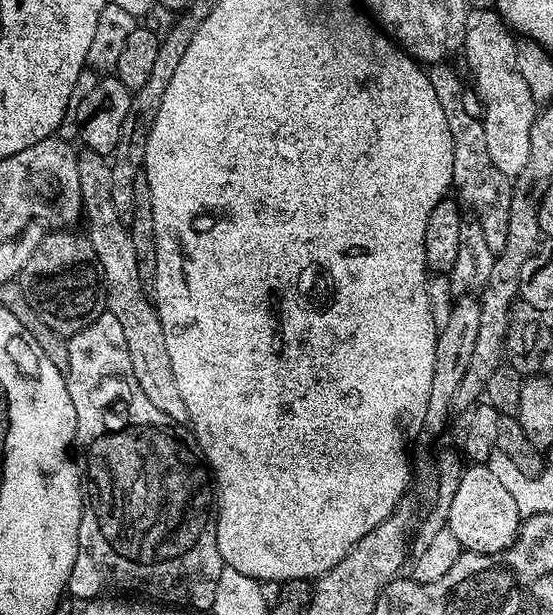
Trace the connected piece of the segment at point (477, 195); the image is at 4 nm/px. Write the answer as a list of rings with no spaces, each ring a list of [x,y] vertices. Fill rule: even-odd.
[[[449,62],[432,65],[428,73],[429,82],[431,86],[435,86],[435,95],[439,97],[439,106],[443,106],[443,120],[451,129],[455,154],[452,191],[455,194],[457,192],[456,199],[462,205],[473,204],[473,212],[477,215],[474,217],[476,223],[481,225],[483,238],[487,238],[487,246],[493,253],[500,254],[507,242],[507,218],[511,214],[513,184],[510,177],[495,170],[495,162],[491,162],[491,154],[487,154],[487,134],[482,117],[472,116],[465,109],[465,84],[451,65]]]

